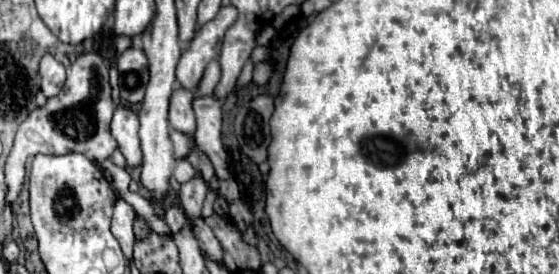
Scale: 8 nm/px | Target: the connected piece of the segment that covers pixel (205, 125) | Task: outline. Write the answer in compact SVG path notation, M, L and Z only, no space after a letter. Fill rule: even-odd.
M203 97L193 103L195 117L197 117L195 143L211 159L215 167L215 175L219 179L229 179L227 153L221 143L223 105L225 105L225 99L215 99L215 97Z

